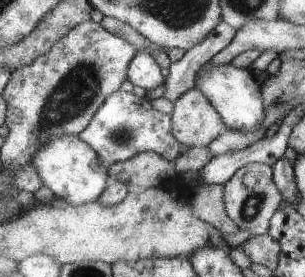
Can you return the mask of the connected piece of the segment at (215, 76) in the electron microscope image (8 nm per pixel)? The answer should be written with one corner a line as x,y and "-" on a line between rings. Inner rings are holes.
219,64
213,68
205,66
197,74
197,88
209,98
209,102
216,106
219,114
224,118
227,129
239,130
239,132
253,132
259,128
259,124
265,122
265,100
263,100
263,82
257,82
251,68
237,68
229,64

